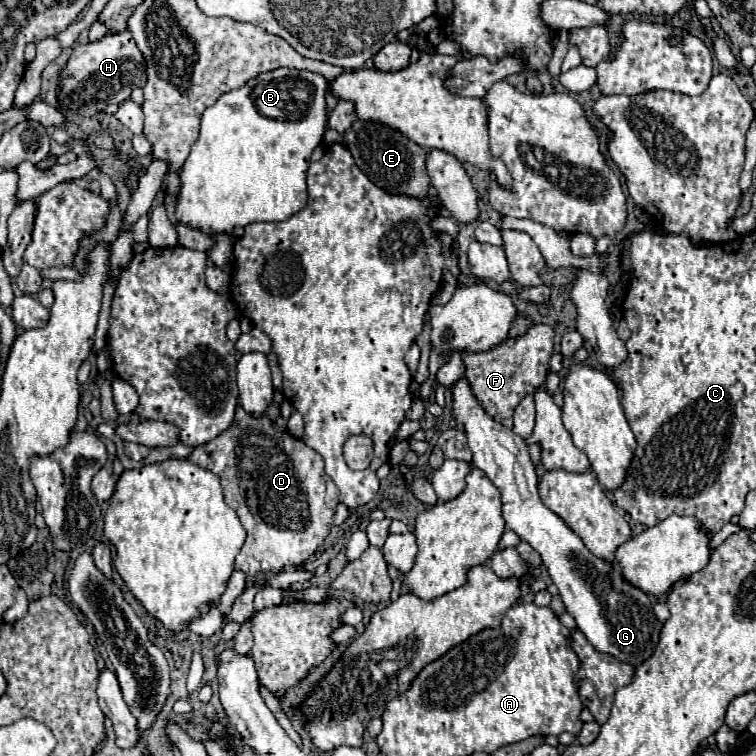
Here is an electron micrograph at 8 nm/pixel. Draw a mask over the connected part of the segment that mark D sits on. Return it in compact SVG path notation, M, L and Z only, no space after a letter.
M239 406L235 414L235 422L225 432L221 432L215 440L197 446L187 456L187 460L219 476L223 486L223 496L227 504L237 512L247 532L247 540L235 560L237 570L243 570L249 576L255 576L257 572L281 570L285 566L301 566L317 552L317 548L327 538L333 526L335 506L339 502L337 486L325 474L323 458L299 438L293 438L287 432L283 432L269 418L249 416Z

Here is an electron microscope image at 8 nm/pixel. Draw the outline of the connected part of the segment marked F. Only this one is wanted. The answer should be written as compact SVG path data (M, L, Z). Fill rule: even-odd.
M535 324L535 328L527 328L523 336L507 338L487 352L461 352L465 376L473 388L473 394L485 412L505 428L513 428L513 412L517 404L545 382L549 374L553 336L555 334L551 332L551 326Z

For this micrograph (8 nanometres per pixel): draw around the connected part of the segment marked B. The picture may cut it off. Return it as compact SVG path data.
M277 68L251 78L245 86L223 94L203 112L201 132L191 146L191 154L181 166L181 192L175 204L179 224L201 230L203 234L231 234L235 226L253 222L281 222L307 204L307 168L315 146L327 128L325 94L329 82L315 72Z

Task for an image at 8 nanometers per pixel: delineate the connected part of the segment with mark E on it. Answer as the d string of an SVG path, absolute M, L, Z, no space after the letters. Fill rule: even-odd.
M355 120L351 130L345 132L343 136L345 136L343 144L353 154L355 164L375 186L383 188L387 194L403 194L419 200L427 196L427 188L429 188L429 176L425 170L427 152L419 144L411 142L399 130L393 130L385 124L363 122L363 120Z

